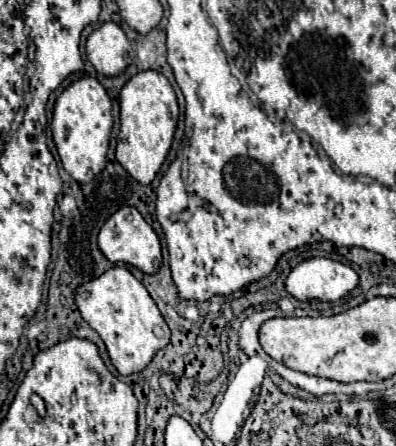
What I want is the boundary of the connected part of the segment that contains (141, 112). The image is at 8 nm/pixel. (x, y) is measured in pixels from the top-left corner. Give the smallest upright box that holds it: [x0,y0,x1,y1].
[116,70,178,184]

